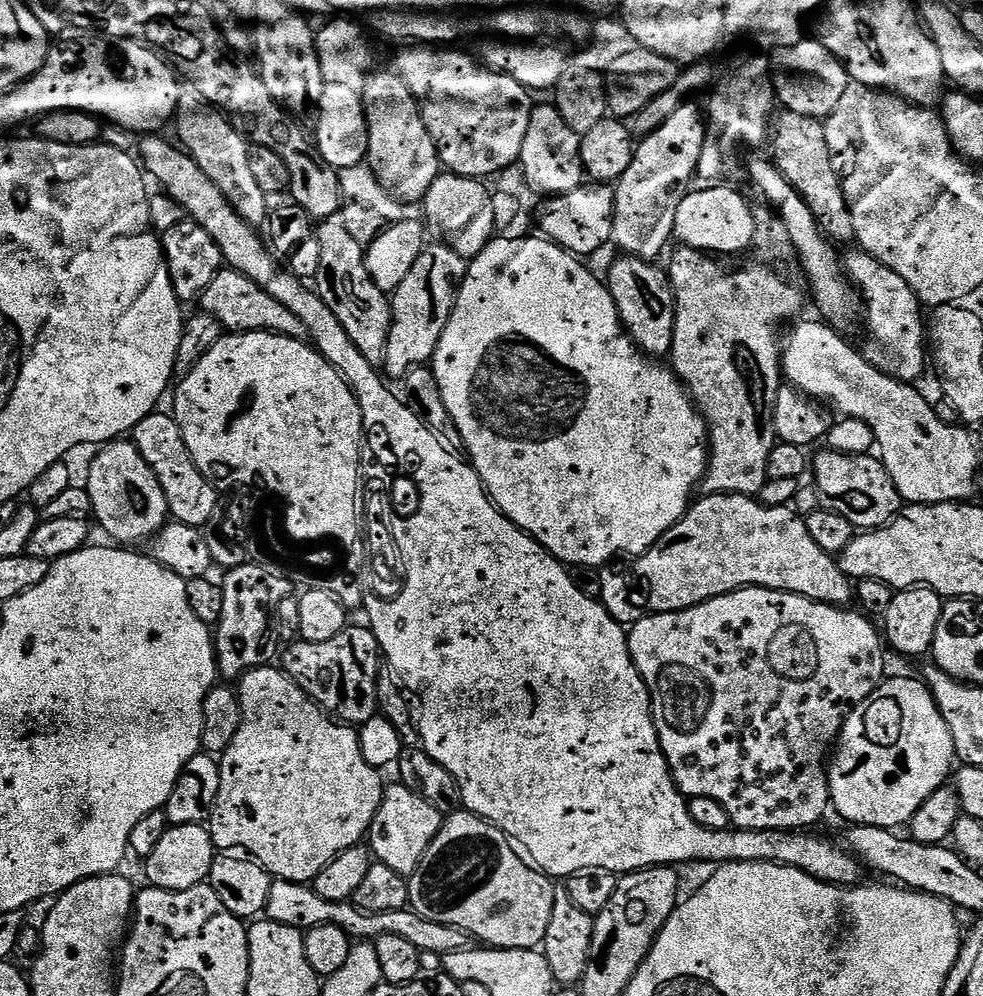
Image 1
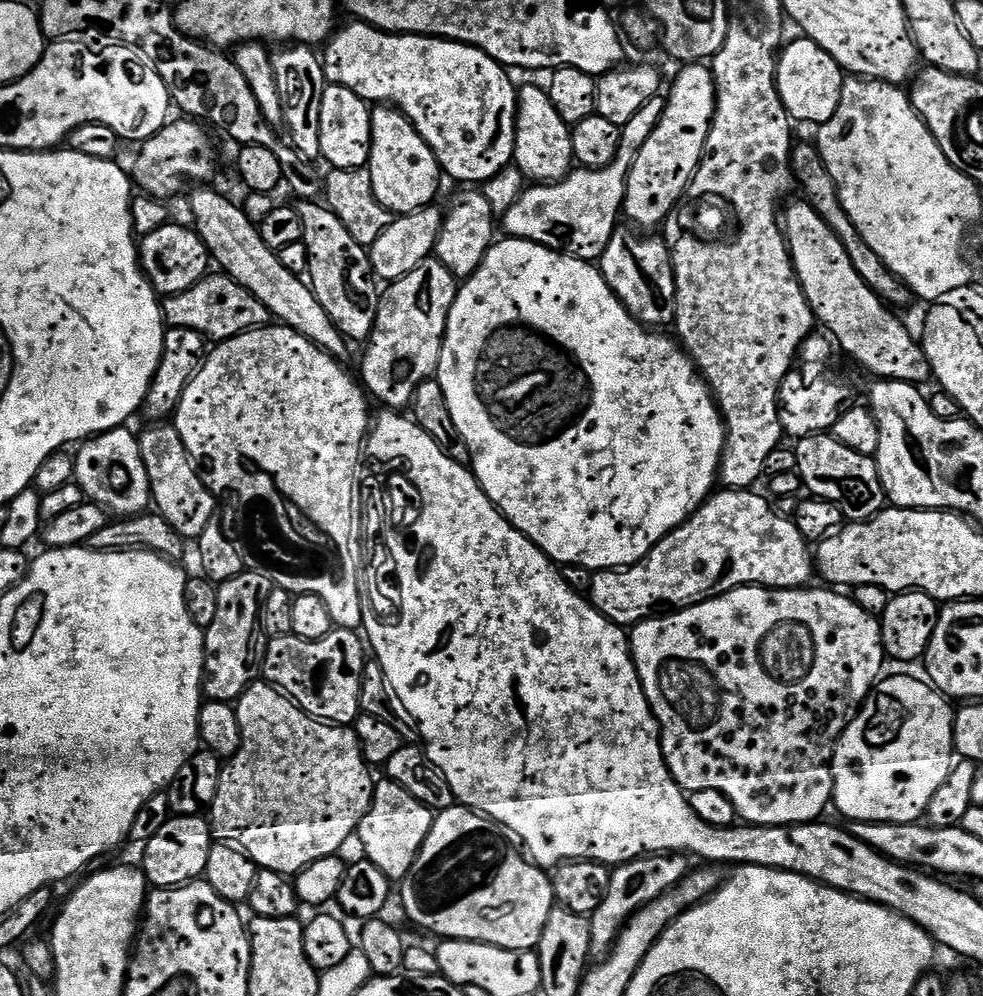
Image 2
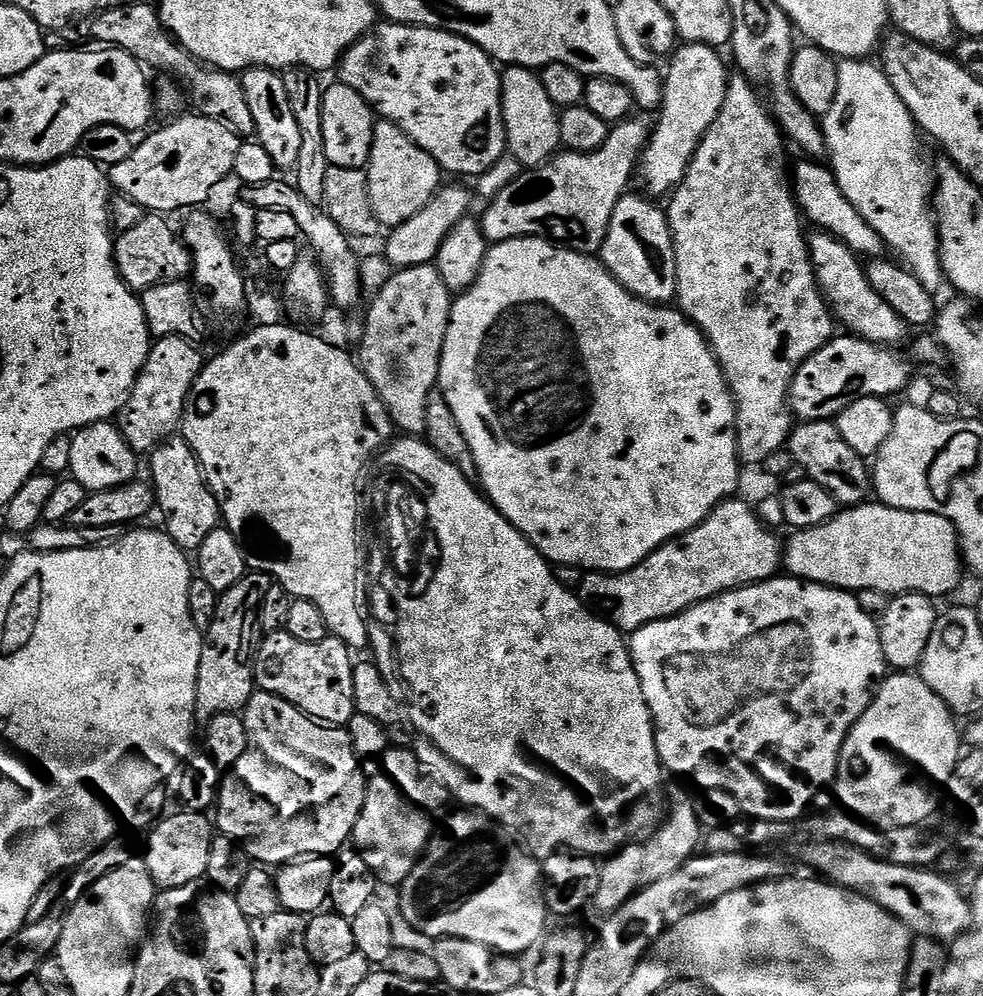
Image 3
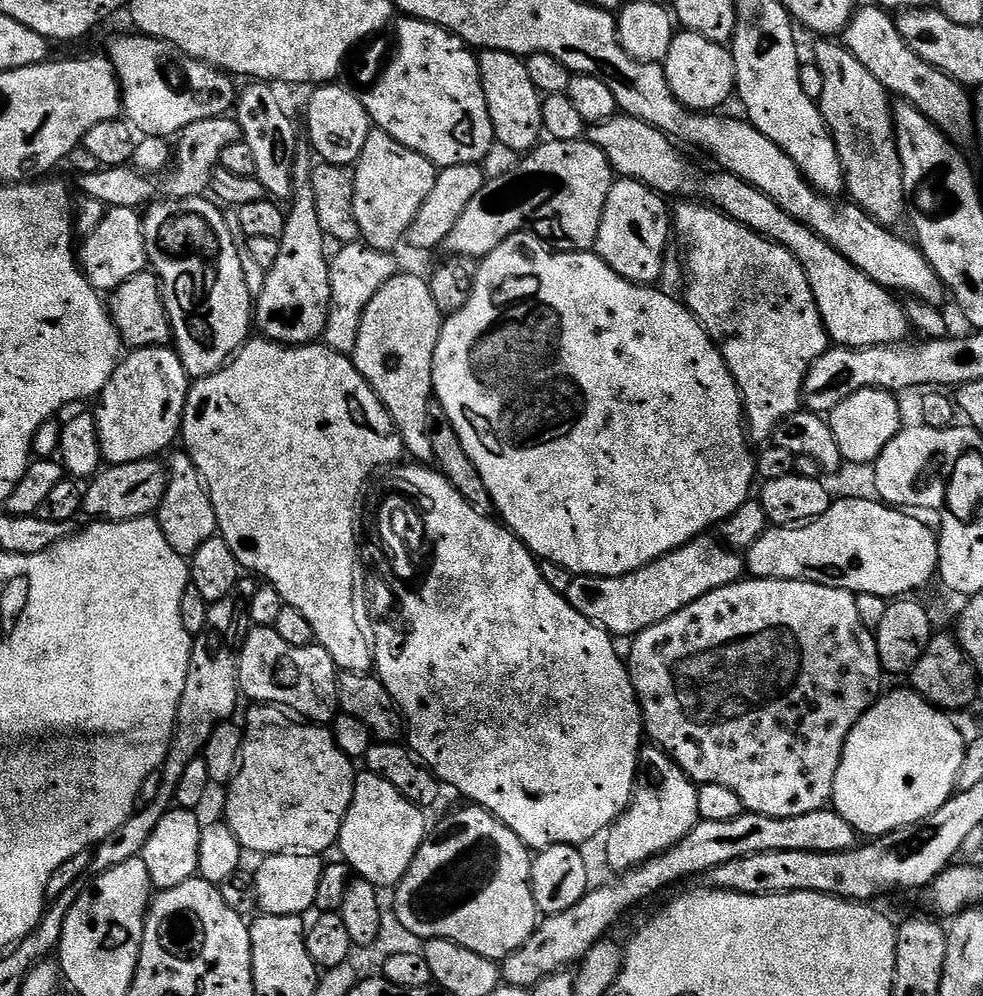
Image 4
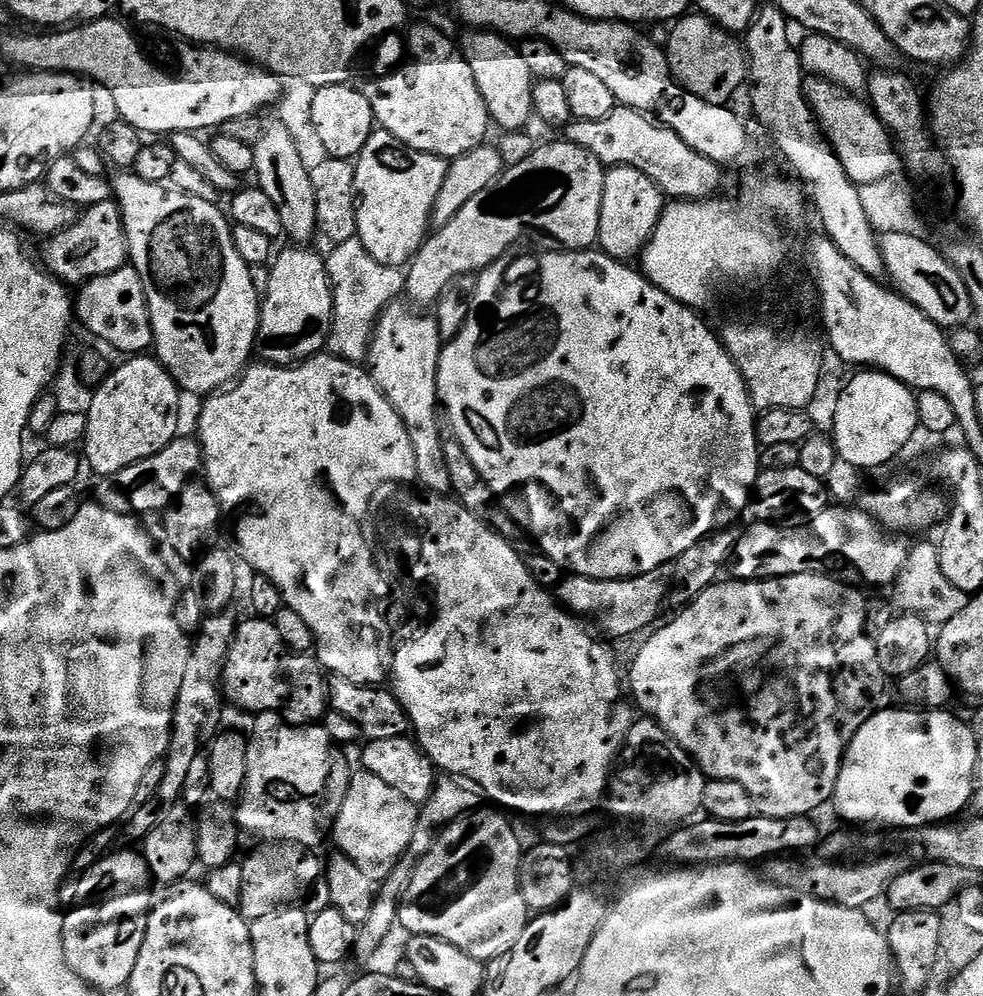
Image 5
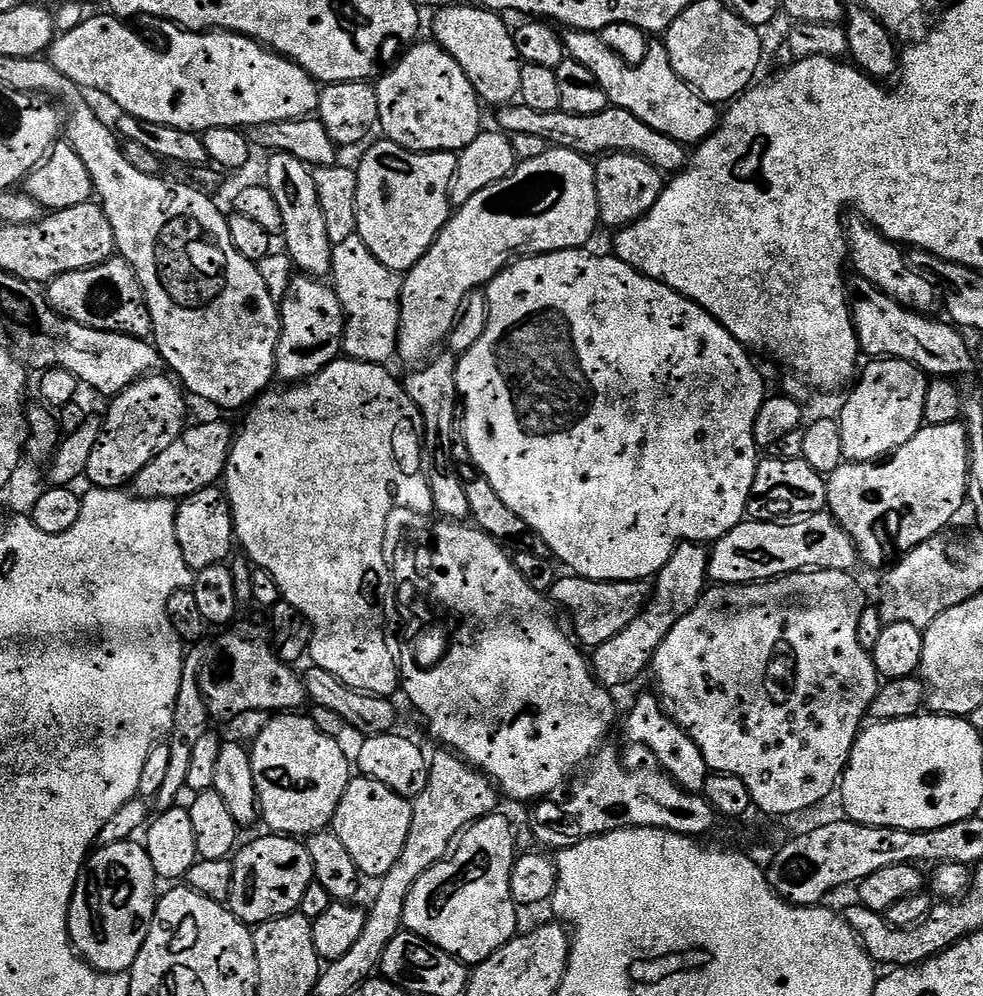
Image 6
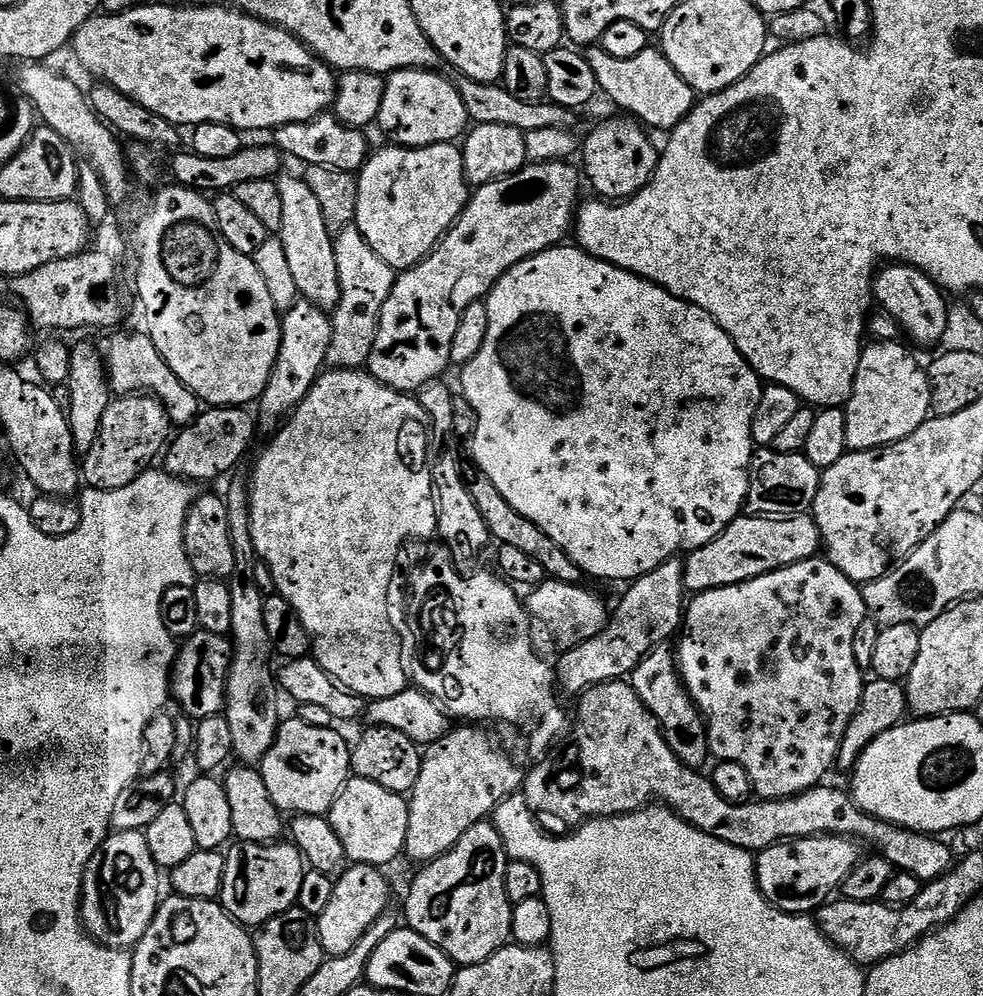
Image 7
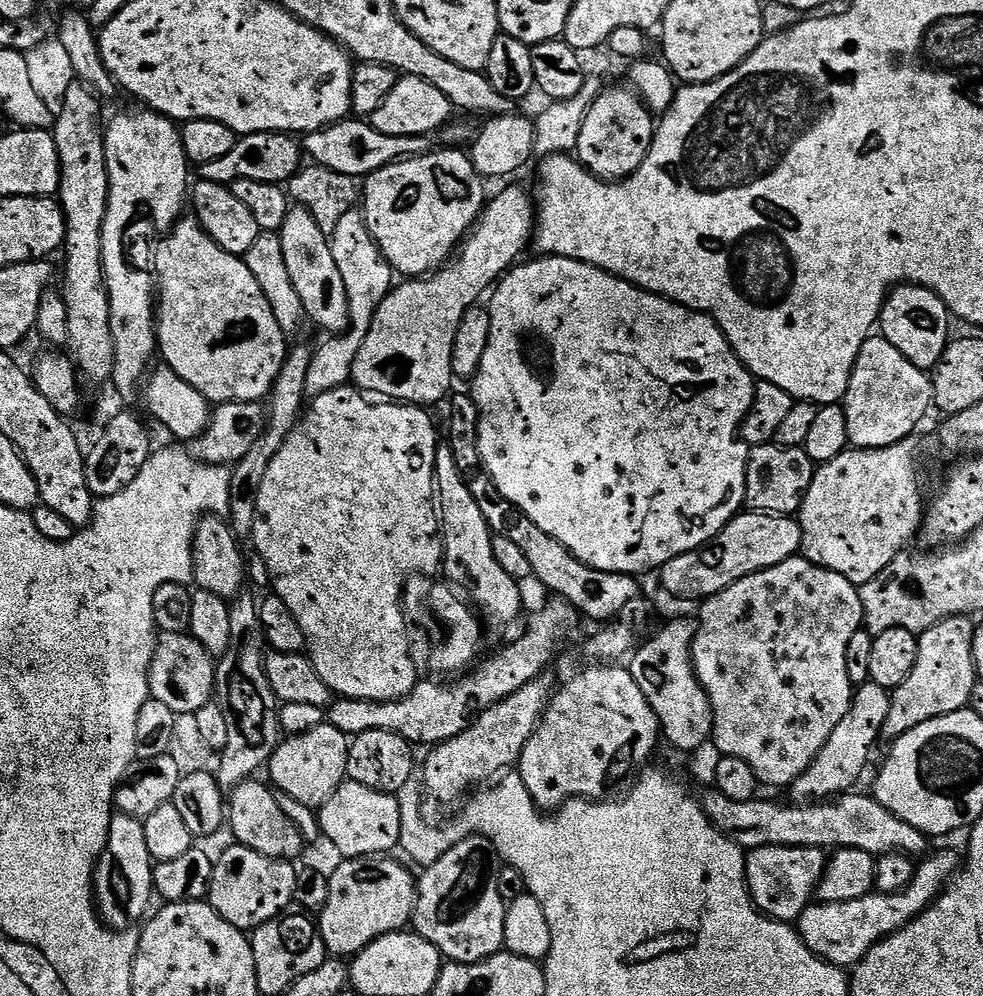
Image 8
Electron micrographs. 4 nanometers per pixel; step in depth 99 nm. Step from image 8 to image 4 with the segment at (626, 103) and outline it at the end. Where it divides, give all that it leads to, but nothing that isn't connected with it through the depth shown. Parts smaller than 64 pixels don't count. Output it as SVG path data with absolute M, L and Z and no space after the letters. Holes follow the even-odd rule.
M620 178L613 183L612 193L608 196L602 226L598 230L595 253L601 256L619 276L633 280L636 284L652 286L664 272L664 259L668 256L668 239L674 236L674 216L669 201L660 193L646 186L641 180Z

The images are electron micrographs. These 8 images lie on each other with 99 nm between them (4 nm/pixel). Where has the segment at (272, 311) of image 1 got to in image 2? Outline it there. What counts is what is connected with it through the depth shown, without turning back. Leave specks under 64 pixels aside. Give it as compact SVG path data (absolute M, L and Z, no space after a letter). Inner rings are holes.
M223 274L205 276L190 286L190 290L167 297L162 307L168 328L194 330L212 342L223 342L244 332L253 332L256 328L265 327L270 320L266 306L262 306L246 286L238 286L234 278Z

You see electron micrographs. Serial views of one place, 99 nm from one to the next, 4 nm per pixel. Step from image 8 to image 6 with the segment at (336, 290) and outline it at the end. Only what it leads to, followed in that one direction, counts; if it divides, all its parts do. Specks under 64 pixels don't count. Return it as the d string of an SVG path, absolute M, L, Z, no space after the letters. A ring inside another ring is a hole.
M285 152L271 153L267 159L268 169L265 170L263 179L270 194L274 194L274 202L278 202L278 210L282 210L282 239L288 247L284 247L286 255L303 275L313 278L327 277L332 270L333 245L326 234L326 218L322 218L318 190L314 190L312 168Z

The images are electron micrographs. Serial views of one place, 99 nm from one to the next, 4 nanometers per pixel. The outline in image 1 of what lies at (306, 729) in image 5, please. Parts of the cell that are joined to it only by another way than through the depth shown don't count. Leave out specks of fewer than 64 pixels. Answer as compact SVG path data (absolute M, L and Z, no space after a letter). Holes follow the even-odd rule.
M268 667L251 668L238 681L240 725L238 726L238 734L234 734L234 742L230 742L228 749L219 757L220 785L218 786L216 805L212 807L212 815L210 817L212 842L217 849L239 850L241 853L247 854L257 864L261 864L268 871L269 876L277 880L289 880L295 884L308 884L316 879L316 875L335 856L341 856L347 848L357 847L367 837L368 827L374 822L376 811L384 797L386 784L385 781L380 781L381 773L377 769L371 768L366 762L366 758L362 758L360 733L355 727L343 722L337 722L333 717L329 716L320 705L315 704L279 667Z

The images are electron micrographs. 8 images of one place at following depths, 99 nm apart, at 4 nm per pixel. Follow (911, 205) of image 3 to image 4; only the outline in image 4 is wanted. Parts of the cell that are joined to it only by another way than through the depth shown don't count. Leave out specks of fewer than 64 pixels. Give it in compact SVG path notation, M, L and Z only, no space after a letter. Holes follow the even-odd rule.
M820 38L815 42L817 44L814 63L825 78L825 89L822 90L818 99L820 113L824 115L824 121L828 123L828 128L832 131L832 137L844 167L847 195L852 195L849 197L859 204L869 216L879 220L881 224L885 226L895 225L895 220L904 212L904 204L906 208L906 189L904 186L904 170L900 165L894 139L893 101L890 99L890 93L887 88L880 85L878 78L874 78L874 74L870 74L870 70L866 70L866 66L862 66L862 62L858 62L858 58L854 58L854 54L845 48L843 43L832 38Z

